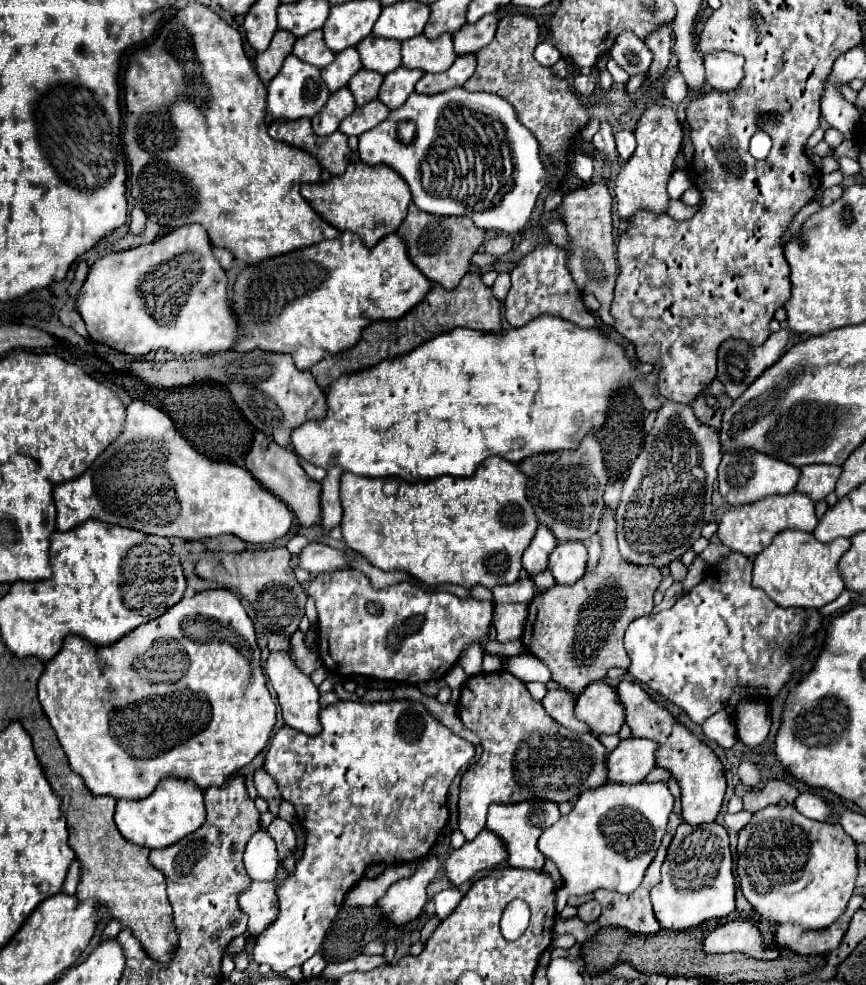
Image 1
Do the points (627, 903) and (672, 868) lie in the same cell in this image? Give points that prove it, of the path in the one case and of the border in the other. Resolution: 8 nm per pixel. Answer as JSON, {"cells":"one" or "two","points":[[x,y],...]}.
{"cells":"two","points":[[661,929],[660,923],[656,920],[653,913],[650,892],[652,888],[655,888],[660,883],[661,867],[666,859],[668,846]]}

